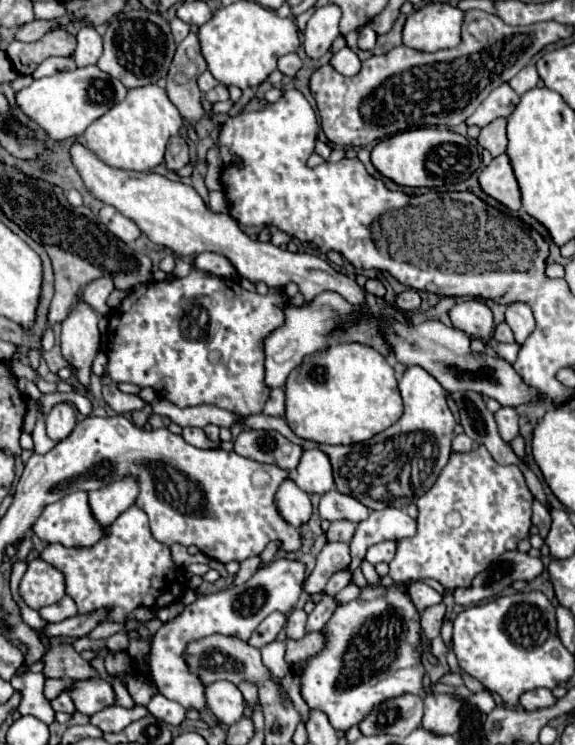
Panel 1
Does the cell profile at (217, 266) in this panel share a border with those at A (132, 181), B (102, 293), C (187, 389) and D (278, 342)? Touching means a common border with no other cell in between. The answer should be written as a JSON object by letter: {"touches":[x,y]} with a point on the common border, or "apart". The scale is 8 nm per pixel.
{"A":{"touches":[221,256]},"B":"apart","C":{"touches":[223,276]},"D":"apart"}

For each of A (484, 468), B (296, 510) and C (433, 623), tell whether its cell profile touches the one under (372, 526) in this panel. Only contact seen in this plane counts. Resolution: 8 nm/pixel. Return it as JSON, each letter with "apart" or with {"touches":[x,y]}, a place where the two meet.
{"A":{"touches":[410,536]},"B":"apart","C":"apart"}

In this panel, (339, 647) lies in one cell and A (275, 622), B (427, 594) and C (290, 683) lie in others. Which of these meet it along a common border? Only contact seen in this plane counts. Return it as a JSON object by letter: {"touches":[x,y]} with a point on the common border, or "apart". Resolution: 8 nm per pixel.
{"A":"apart","B":{"touches":[413,608]},"C":{"touches":[302,692]}}

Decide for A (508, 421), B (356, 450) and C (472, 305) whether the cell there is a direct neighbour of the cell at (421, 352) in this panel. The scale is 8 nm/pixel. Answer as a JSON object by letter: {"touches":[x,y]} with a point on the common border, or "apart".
{"A":{"touches":[509,406]},"B":{"touches":[429,374]},"C":{"touches":[462,330]}}

